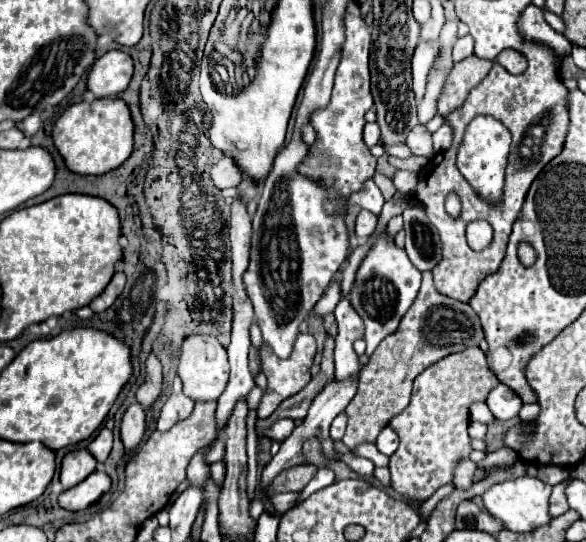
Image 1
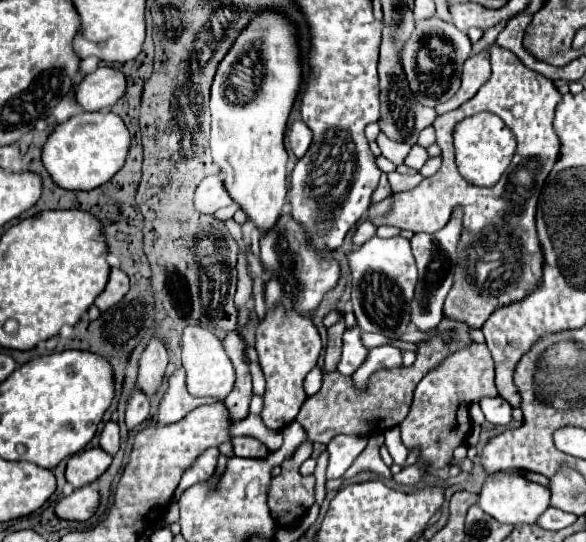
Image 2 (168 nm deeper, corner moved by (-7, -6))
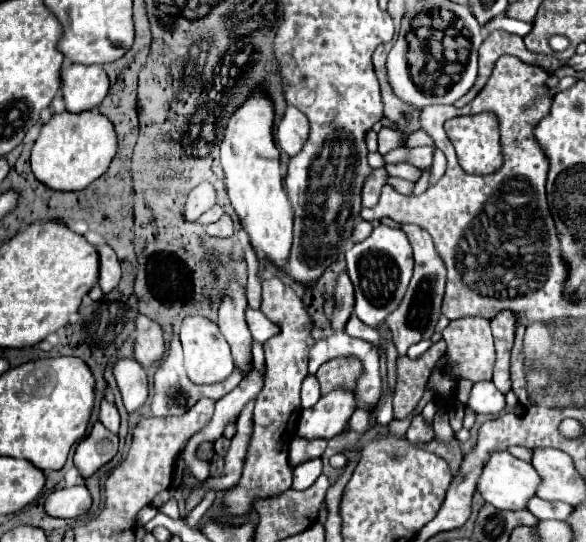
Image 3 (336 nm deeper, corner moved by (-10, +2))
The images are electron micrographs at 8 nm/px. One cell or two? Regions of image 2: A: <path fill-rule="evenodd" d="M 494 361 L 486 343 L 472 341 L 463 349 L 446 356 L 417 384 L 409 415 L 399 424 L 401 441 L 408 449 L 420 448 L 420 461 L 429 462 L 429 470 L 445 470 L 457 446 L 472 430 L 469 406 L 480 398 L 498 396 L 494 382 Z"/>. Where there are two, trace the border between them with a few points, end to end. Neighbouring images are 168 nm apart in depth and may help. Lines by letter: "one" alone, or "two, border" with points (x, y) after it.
A: one

